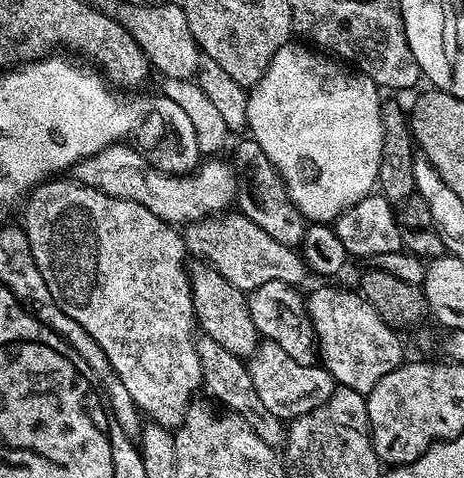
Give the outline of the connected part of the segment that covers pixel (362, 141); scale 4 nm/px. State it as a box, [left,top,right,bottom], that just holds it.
[246,41,383,224]

